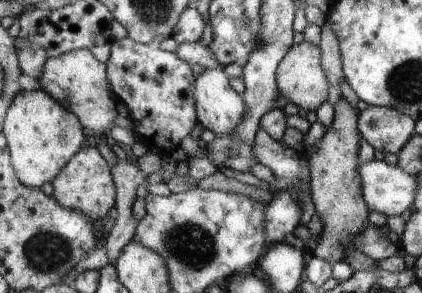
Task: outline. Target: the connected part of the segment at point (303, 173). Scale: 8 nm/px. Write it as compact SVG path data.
M261 127L256 131L252 156L277 175L281 189L293 188L300 195L302 216L299 225L307 225L314 214L308 162L300 160L294 149L289 148L283 141L275 141Z

